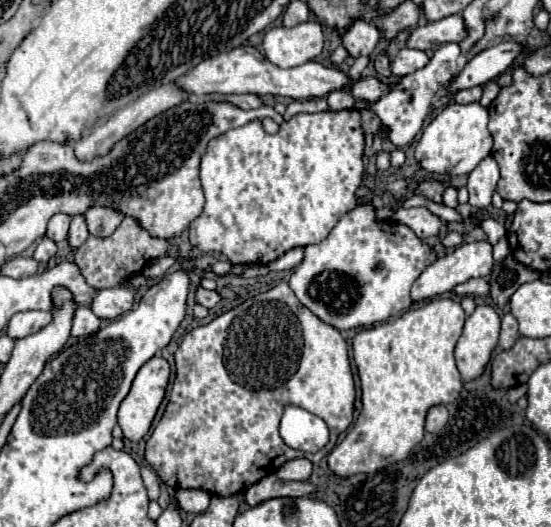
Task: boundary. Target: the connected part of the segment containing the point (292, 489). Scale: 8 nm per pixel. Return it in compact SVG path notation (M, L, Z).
M268 474L258 484L252 484L244 492L244 500L248 506L260 504L262 500L270 500L274 496L308 496L314 492L314 486L308 482L282 482L276 474Z

